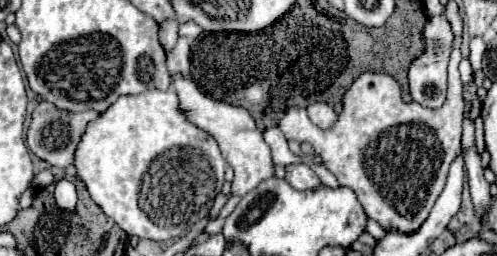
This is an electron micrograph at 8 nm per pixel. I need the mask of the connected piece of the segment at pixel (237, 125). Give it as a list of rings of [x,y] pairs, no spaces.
[[[178,75],[178,79],[174,79],[174,89],[178,93],[180,99],[180,107],[182,111],[188,115],[188,119],[192,123],[196,123],[200,129],[204,129],[206,133],[210,133],[218,145],[220,151],[224,155],[224,159],[230,163],[230,167],[234,169],[234,181],[232,181],[232,195],[226,201],[226,205],[222,207],[222,213],[216,221],[210,221],[206,231],[210,235],[216,235],[222,231],[222,219],[226,215],[230,215],[230,211],[234,211],[234,207],[240,203],[240,199],[252,191],[260,181],[270,179],[274,175],[274,161],[272,161],[272,153],[268,143],[262,137],[262,131],[258,131],[254,119],[250,117],[250,113],[242,107],[234,107],[228,103],[218,103],[206,95],[202,95],[198,91],[198,87],[194,85],[192,79],[182,79],[182,75]]]

